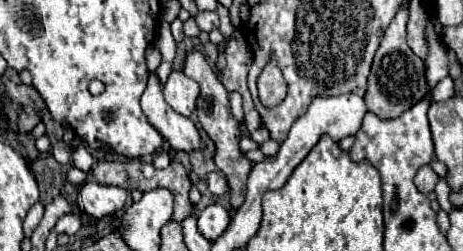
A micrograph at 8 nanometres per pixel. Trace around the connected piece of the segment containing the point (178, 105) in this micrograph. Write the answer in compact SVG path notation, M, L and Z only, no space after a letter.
M172 71L168 81L164 83L166 103L180 115L190 117L198 95L200 95L198 83L192 81L190 77L186 77L182 71Z

